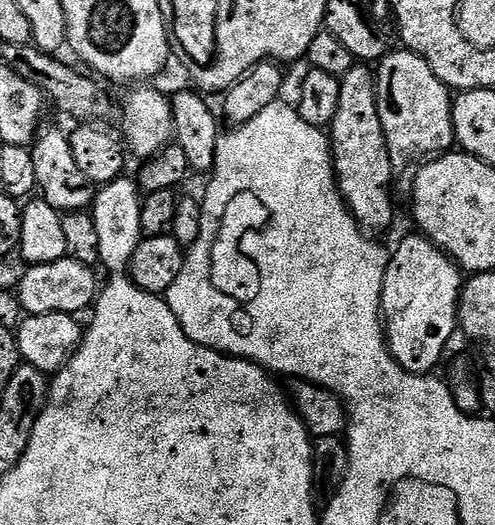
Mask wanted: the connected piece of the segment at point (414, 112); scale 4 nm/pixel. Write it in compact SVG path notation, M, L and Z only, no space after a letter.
M406 50L388 52L377 64L375 93L377 94L377 114L381 114L381 130L385 130L385 142L391 155L392 165L396 169L405 167L410 160L422 161L424 158L434 158L452 151L455 144L451 109L453 92L441 82L441 78L437 78L437 74L433 74L429 62L425 62L423 56Z

